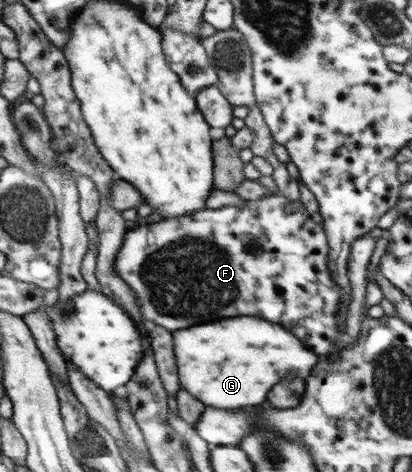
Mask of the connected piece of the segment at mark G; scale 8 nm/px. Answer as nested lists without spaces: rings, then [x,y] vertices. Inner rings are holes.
[[[239,316],[239,320],[221,320],[217,324],[203,324],[179,330],[175,332],[175,348],[183,388],[213,408],[233,408],[233,410],[241,406],[257,406],[267,402],[269,392],[283,378],[299,376],[299,372],[301,378],[309,378],[313,368],[319,366],[319,360],[323,360],[319,354],[313,354],[313,350],[307,348],[303,340],[291,334],[287,328],[255,316]]]

